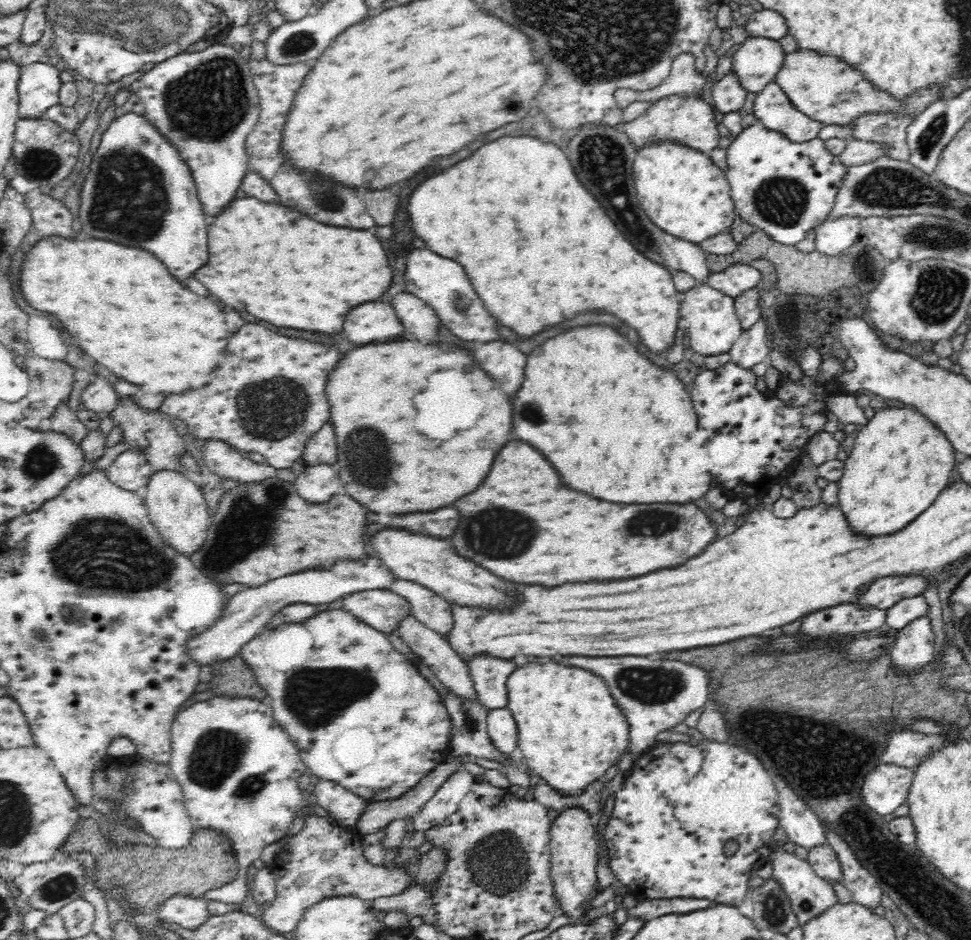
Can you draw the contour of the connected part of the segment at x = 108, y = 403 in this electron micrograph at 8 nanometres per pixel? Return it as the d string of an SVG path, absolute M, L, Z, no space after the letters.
M100 378L100 380L85 383L79 391L77 400L80 406L98 414L105 416L116 410L121 396L114 391L113 384L108 378Z

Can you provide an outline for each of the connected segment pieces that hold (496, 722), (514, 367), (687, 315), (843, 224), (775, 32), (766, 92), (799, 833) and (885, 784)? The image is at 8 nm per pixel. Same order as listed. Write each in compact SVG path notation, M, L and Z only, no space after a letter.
M508 708L490 710L487 716L487 733L496 751L502 755L514 752L518 746L516 721Z
M490 342L482 344L476 350L476 358L494 378L502 380L504 388L508 392L514 392L524 378L524 366L526 366L526 354L510 342Z
M700 282L681 294L681 302L681 317L687 333L686 341L692 350L699 354L706 356L729 352L745 330L735 310L735 298L707 282Z
M860 215L830 217L815 229L816 249L830 255L842 253L861 238L862 222Z
M763 8L753 14L746 24L748 35L762 35L781 40L790 33L788 17L782 11Z
M778 81L769 82L760 92L757 92L753 110L762 124L786 133L796 142L818 138L826 128L823 122L814 120L800 111Z
M776 774L776 786L780 792L780 826L786 830L790 841L809 849L826 842L823 821L804 800L786 776Z
M896 763L878 764L870 768L862 782L862 802L876 814L892 814L905 802L912 778L912 767Z

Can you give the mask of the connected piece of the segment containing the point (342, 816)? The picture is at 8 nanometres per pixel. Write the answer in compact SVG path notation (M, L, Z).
M318 780L313 795L314 801L346 826L355 826L356 819L368 802L334 780Z

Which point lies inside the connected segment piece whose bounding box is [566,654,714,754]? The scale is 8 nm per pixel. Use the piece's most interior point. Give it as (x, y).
(655, 693)

